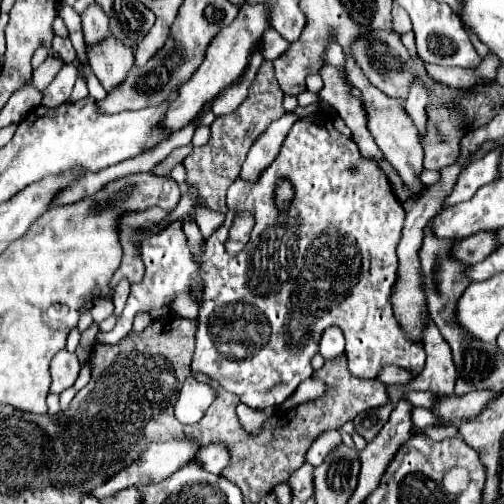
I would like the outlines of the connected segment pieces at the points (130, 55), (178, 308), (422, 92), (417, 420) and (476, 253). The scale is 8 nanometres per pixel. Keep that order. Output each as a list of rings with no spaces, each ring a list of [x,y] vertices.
[[[109,35],[95,45],[85,45],[85,49],[93,73],[107,91],[117,87],[117,83],[125,79],[125,73],[129,73],[135,63],[135,51],[121,43],[115,35]]]
[[[181,295],[175,299],[173,312],[188,319],[195,319],[199,315],[199,305],[189,295]]]
[[[419,80],[413,81],[404,108],[412,118],[414,125],[419,132],[420,138],[423,137],[426,132],[427,115],[425,108],[427,103],[428,96],[423,83]]]
[[[415,407],[413,409],[413,423],[415,423],[415,427],[437,427],[439,417],[423,407]]]
[[[479,231],[477,235],[463,239],[463,243],[457,243],[453,247],[453,257],[469,265],[475,265],[475,263],[485,261],[497,247],[499,247],[497,231]]]

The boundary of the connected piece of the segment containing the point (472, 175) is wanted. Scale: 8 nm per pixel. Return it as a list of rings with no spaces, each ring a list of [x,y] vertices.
[[[495,147],[493,151],[485,153],[479,159],[473,159],[461,173],[459,179],[451,191],[451,195],[445,199],[447,205],[455,205],[459,201],[467,201],[475,195],[475,191],[485,185],[495,181],[499,175],[499,163],[501,163],[501,147]]]

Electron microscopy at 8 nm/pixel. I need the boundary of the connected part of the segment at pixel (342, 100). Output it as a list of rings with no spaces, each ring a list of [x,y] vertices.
[[[329,41],[329,45],[325,47],[325,51],[323,51],[323,65],[319,69],[319,75],[321,75],[323,83],[325,83],[325,87],[319,91],[319,99],[323,99],[325,103],[333,105],[333,109],[337,111],[337,115],[347,123],[347,127],[353,133],[353,141],[359,147],[361,157],[365,157],[367,161],[373,161],[373,163],[379,165],[385,157],[381,155],[381,149],[377,147],[371,131],[367,129],[367,113],[365,113],[365,107],[363,107],[361,99],[351,95],[351,85],[345,79],[345,53],[343,53],[343,47],[337,41]]]

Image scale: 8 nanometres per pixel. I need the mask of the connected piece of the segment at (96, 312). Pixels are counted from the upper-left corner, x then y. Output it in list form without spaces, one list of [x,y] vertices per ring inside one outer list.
[[[99,299],[99,301],[95,303],[95,307],[91,309],[91,315],[93,315],[93,321],[95,321],[95,323],[101,323],[101,321],[107,319],[111,313],[113,313],[113,303],[105,303],[105,299]]]

